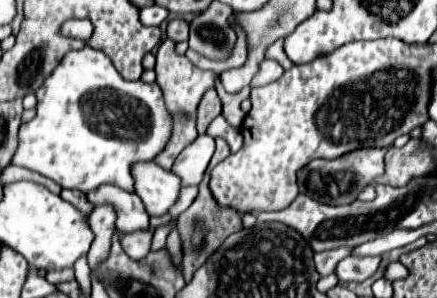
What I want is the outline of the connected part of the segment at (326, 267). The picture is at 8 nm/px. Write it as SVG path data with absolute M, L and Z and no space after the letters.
M339 247L339 249L329 249L329 251L315 253L315 267L317 267L317 271L319 271L323 277L329 275L329 273L333 273L335 267L337 267L337 263L339 263L343 257L351 255L351 251L353 251L353 247Z

